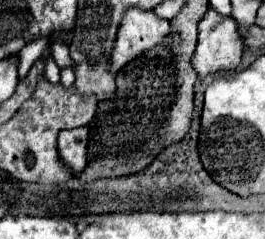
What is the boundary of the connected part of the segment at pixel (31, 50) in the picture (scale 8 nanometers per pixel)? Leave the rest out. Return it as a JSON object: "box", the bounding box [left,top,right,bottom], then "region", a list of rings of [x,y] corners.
{"box":[18,38,49,79],"region":[[[40,38],[29,44],[27,44],[19,52],[19,66],[18,66],[18,78],[24,79],[24,76],[28,74],[28,70],[32,68],[32,64],[36,62],[43,54],[45,49],[49,46],[48,38]]]}

